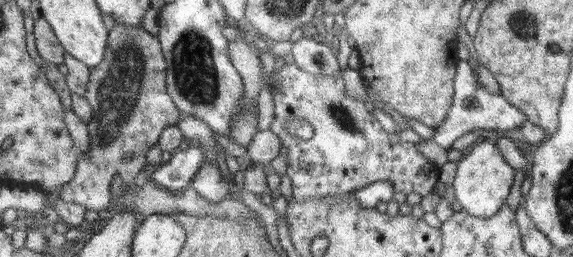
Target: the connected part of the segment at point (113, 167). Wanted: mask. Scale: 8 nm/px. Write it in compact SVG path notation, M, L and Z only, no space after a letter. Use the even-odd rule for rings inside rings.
M114 24L107 36L104 60L98 66L90 68L87 92L83 96L92 109L92 120L87 124L90 135L89 151L80 153L73 179L63 184L53 197L59 197L63 202L81 204L87 210L98 212L106 209L111 201L111 182L116 174L126 187L134 187L134 178L148 164L146 152L157 144L164 129L177 125L182 113L168 94L165 70L165 59L158 37L146 32L141 25L124 27Z

